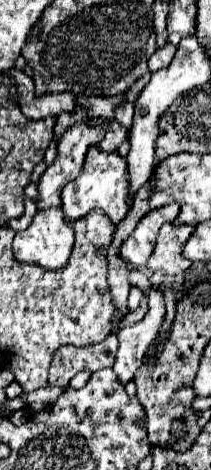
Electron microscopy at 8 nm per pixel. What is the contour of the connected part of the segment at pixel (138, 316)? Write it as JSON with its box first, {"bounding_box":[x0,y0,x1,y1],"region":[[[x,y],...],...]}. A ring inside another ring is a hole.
{"bounding_box":[122,296,148,328],"region":[[[144,296],[142,302],[140,302],[140,306],[138,306],[138,310],[136,310],[136,312],[130,312],[128,316],[124,316],[124,320],[122,320],[122,328],[124,328],[124,324],[134,324],[134,322],[142,320],[142,318],[146,316],[146,312],[148,312],[148,300],[146,300],[146,296]]]}

